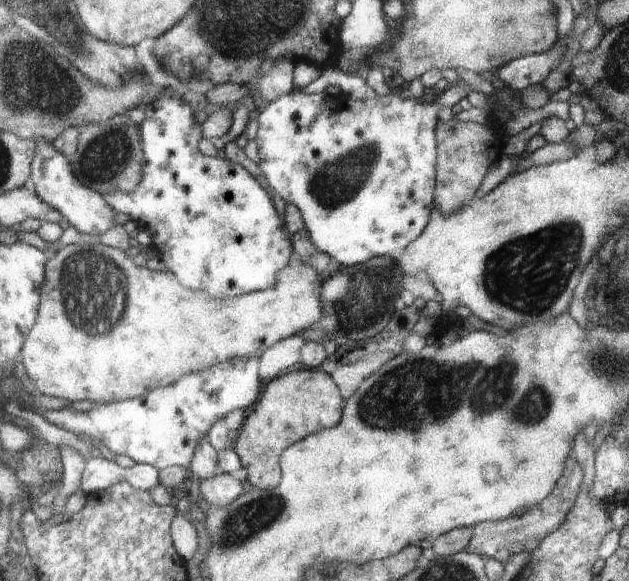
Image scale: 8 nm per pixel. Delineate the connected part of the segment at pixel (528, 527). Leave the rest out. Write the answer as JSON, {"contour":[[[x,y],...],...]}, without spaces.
{"contour":[[[573,455],[569,456],[564,467],[564,474],[561,475],[559,482],[547,499],[523,514],[511,515],[507,519],[498,521],[475,523],[471,526],[472,537],[466,551],[479,556],[489,556],[490,559],[498,560],[503,564],[517,553],[531,554],[548,534],[555,532],[565,522],[581,486],[583,486],[583,480],[584,471],[579,466],[579,462]]]}

